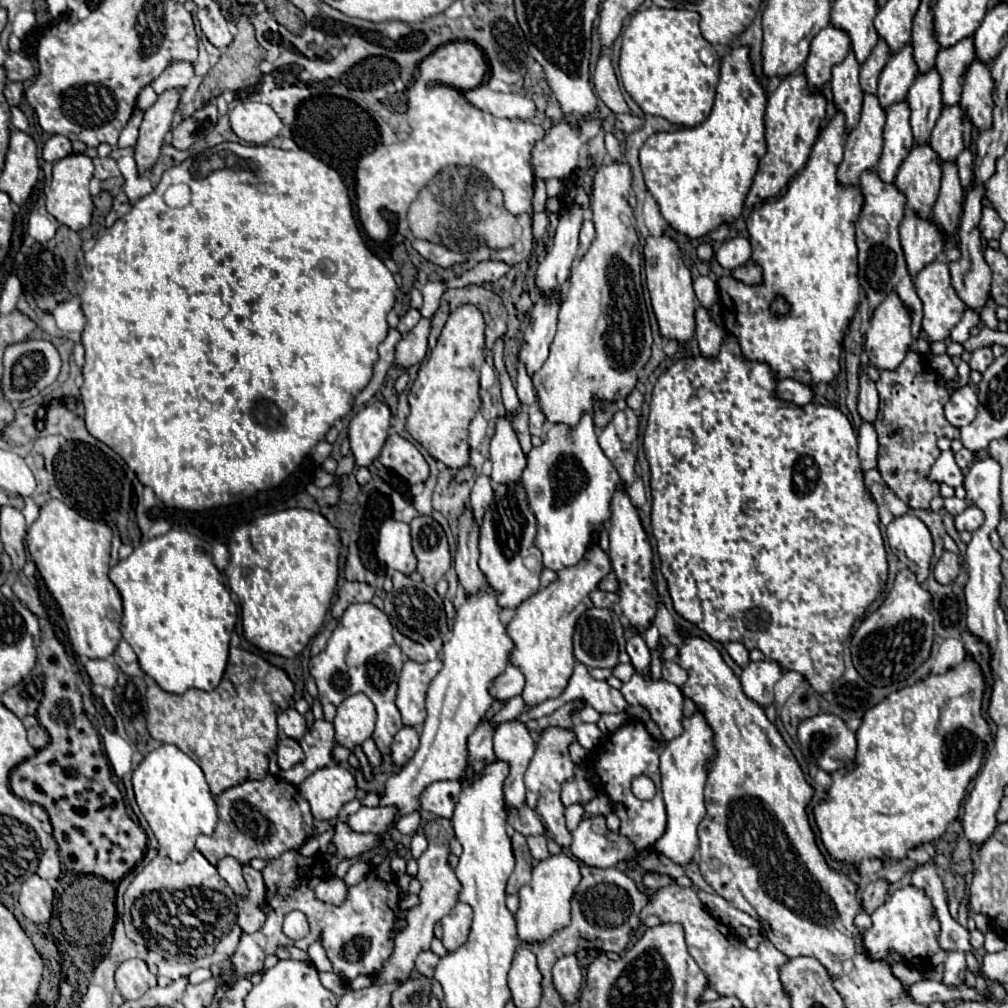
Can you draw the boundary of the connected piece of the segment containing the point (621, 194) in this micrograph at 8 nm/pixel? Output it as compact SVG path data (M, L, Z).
M610 162L594 174L592 220L596 238L572 270L550 356L532 376L540 408L550 422L576 426L584 410L592 412L592 396L608 402L626 398L638 382L638 368L650 358L652 332L640 282L640 244L634 230L636 220L626 200L630 182L632 170L626 162Z

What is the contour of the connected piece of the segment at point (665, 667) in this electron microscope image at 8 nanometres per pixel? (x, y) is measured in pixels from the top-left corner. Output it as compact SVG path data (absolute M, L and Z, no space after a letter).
M670 660L670 662L662 664L662 680L676 684L676 686L682 686L686 682L686 678L688 678L688 674L686 674L684 668L680 668L678 662Z

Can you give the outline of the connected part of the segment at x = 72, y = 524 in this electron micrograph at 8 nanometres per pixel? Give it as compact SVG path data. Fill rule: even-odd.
M50 500L40 508L38 520L28 528L26 544L48 590L60 604L68 626L68 638L78 656L108 658L116 652L122 620L122 598L108 578L112 530L68 508L60 500Z

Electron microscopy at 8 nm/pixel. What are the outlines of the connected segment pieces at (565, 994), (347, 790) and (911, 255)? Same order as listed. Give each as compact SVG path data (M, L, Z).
M576 956L560 958L552 968L552 980L558 996L564 1004L576 1004L582 986L582 968Z
M330 764L308 776L298 790L308 800L316 820L332 820L346 802L356 798L358 788L348 768Z
M906 212L904 216L900 224L900 240L910 276L916 276L924 266L934 262L944 252L940 226L918 218L914 212Z

